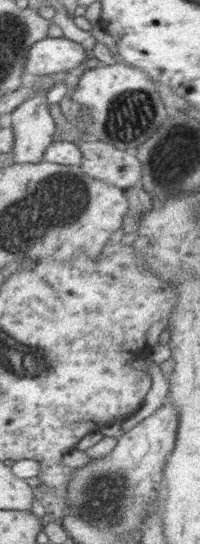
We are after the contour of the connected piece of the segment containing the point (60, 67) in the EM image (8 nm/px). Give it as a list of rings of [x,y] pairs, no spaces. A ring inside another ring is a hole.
[[[45,38],[33,45],[26,57],[25,74],[46,77],[51,73],[66,73],[88,59],[85,49],[67,38]]]

